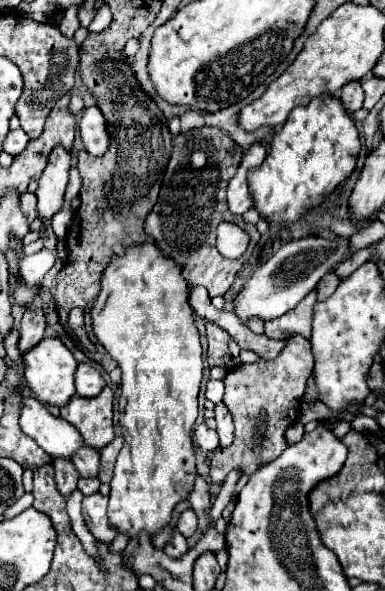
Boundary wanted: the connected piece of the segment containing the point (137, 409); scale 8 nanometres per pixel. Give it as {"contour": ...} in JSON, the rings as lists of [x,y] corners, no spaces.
{"contour":[[[154,243],[130,249],[126,257],[118,257],[106,267],[102,277],[102,291],[92,307],[92,327],[98,341],[118,361],[122,369],[122,395],[120,395],[120,425],[124,445],[114,465],[110,481],[110,505],[108,521],[120,533],[136,539],[140,531],[154,537],[172,519],[172,513],[180,501],[190,495],[194,479],[198,477],[194,443],[190,437],[192,425],[198,417],[198,389],[202,379],[202,347],[200,335],[194,325],[186,293],[190,287],[182,281],[174,261],[166,261]]]}

